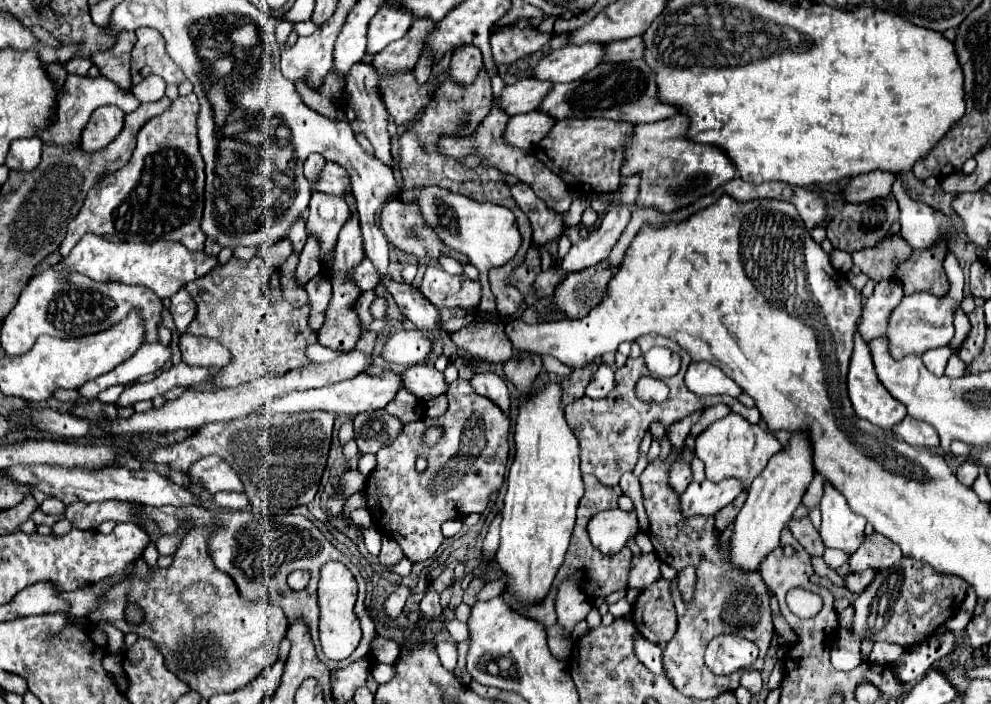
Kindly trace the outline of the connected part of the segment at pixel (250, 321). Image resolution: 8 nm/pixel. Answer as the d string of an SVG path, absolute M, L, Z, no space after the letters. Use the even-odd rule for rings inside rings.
M230 258L226 264L218 264L210 274L192 280L184 286L198 306L196 318L188 332L218 340L232 350L232 360L214 376L218 388L232 388L260 376L278 370L284 362L284 372L312 364L306 356L306 348L318 342L318 332L308 326L310 304L292 308L280 292L280 272L268 276L268 266L262 258L250 260ZM282 348L282 354L280 350ZM294 350L294 352L292 352ZM298 350L298 352L296 352Z

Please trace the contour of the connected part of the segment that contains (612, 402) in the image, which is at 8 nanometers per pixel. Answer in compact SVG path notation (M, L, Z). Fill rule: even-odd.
M648 334L648 336L638 338L638 344L640 344L642 352L648 352L654 346L670 348L682 360L680 372L676 376L664 380L666 386L670 388L670 396L668 396L668 400L664 404L650 404L648 406L648 404L640 402L634 396L634 386L636 386L638 378L648 376L648 368L646 368L644 354L642 354L638 358L628 358L628 362L620 370L616 370L616 388L612 390L612 394L608 394L606 398L596 400L596 402L590 400L588 396L584 396L584 398L576 400L574 404L566 406L566 416L568 416L570 428L574 428L578 440L580 440L580 448L582 448L582 474L594 474L606 486L616 486L624 472L634 470L634 466L638 462L638 456L640 456L642 436L644 436L644 432L648 430L648 426L654 420L660 420L662 424L674 424L674 422L682 420L686 414L694 412L694 410L700 410L700 408L714 406L718 402L724 402L724 404L732 406L732 412L742 414L752 424L756 424L758 418L760 418L760 412L758 412L756 406L746 408L738 398L732 398L732 396L726 396L726 394L724 396L704 398L704 396L698 396L694 392L690 392L686 388L686 384L684 384L684 372L686 372L688 364L692 362L692 358L676 342L672 342L668 338L662 338L662 336L656 336L656 334Z

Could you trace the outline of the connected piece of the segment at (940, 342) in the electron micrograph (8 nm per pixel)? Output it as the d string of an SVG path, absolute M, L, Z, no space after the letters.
M950 252L944 258L943 268L950 283L948 296L938 298L926 292L910 294L896 306L896 312L892 312L892 324L888 326L886 336L890 340L890 352L894 360L902 360L908 354L922 354L926 350L950 344L954 336L953 312L964 298L964 274L958 266L956 256Z

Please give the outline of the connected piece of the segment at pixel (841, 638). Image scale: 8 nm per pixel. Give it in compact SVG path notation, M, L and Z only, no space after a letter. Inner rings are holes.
M850 628L838 630L834 644L836 648L832 648L830 652L830 660L836 670L852 670L862 662L860 636L854 634Z

